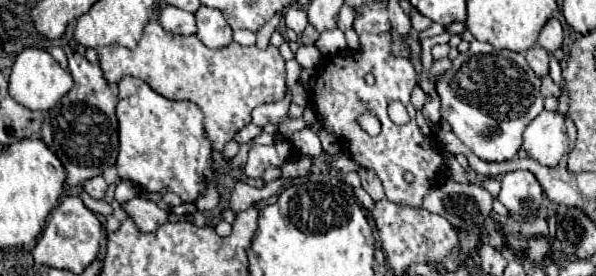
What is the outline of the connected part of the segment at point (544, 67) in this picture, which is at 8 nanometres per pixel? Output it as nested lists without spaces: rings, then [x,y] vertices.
[[[534,46],[526,52],[526,60],[528,60],[528,66],[534,70],[536,76],[546,76],[548,74],[548,52],[542,48],[542,46]]]

